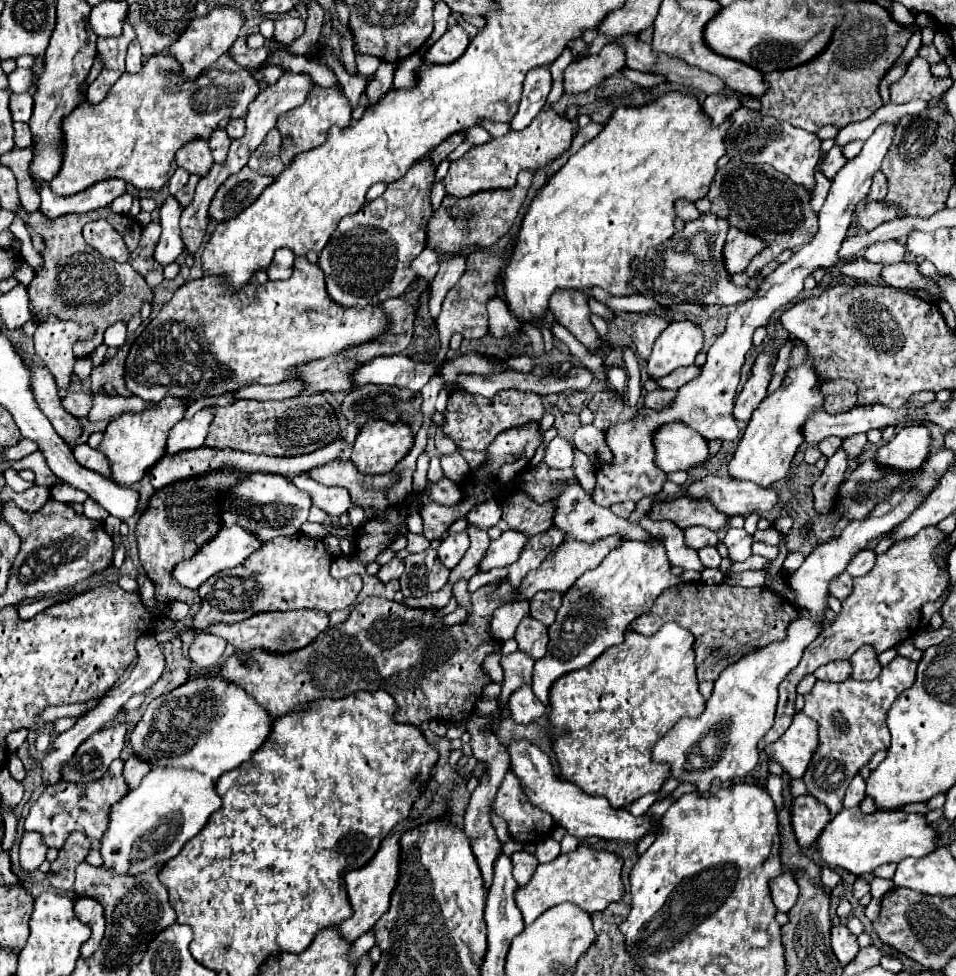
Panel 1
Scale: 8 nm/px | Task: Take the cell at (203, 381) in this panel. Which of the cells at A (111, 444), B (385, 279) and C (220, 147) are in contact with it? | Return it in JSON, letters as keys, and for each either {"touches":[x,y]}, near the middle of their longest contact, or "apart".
{"A":{"touches":[169,395]},"B":{"touches":[337,301]},"C":"apart"}

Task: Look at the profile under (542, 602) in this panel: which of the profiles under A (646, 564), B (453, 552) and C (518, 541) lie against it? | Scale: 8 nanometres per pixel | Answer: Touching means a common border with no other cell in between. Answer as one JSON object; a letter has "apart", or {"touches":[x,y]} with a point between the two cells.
{"A":{"touches":[557,611]},"B":"apart","C":"apart"}

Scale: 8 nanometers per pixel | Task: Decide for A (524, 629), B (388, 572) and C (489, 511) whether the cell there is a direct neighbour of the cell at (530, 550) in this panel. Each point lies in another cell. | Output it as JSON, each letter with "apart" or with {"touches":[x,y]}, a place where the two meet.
{"A":"apart","B":"apart","C":"apart"}

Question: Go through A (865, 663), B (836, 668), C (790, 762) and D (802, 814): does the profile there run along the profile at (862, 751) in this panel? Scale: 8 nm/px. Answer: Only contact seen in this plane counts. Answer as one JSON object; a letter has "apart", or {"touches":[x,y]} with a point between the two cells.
{"A":{"touches":[867,679]},"B":{"touches":[833,681]},"C":{"touches":[817,739]},"D":{"touches":[821,802]}}

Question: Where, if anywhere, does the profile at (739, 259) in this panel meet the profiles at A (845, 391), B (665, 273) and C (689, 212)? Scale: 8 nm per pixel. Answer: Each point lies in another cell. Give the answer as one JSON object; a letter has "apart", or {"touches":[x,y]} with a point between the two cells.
{"A":"apart","B":{"touches":[723,254]},"C":"apart"}

